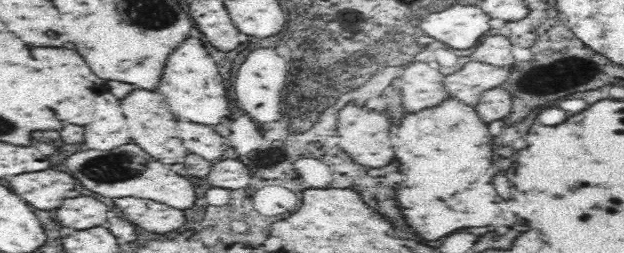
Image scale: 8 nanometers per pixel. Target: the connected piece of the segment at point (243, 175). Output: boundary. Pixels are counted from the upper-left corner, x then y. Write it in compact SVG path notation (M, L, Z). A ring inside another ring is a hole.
M224 159L212 167L208 173L208 183L222 189L244 189L256 183L256 177L244 163L240 163L240 159Z

